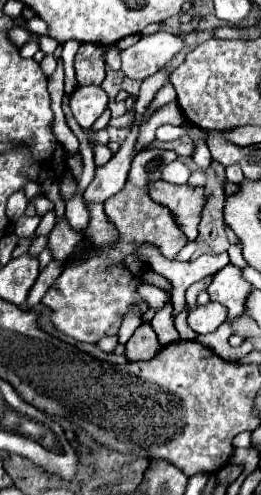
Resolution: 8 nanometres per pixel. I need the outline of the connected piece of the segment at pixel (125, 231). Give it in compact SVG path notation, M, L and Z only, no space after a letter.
M143 150L135 156L123 190L105 200L105 216L117 232L117 242L109 248L91 246L81 256L69 258L59 278L41 298L41 304L51 310L53 326L61 334L71 336L77 342L95 344L103 336L115 336L125 314L131 308L137 308L139 314L145 314L149 310L147 302L137 292L137 288L145 284L143 272L147 268L147 262L141 258L139 248L143 244L151 244L159 248L165 258L173 260L189 242L185 234L175 226L169 210L153 202L147 192L147 186L161 180L163 168L175 158L177 154L171 150Z

